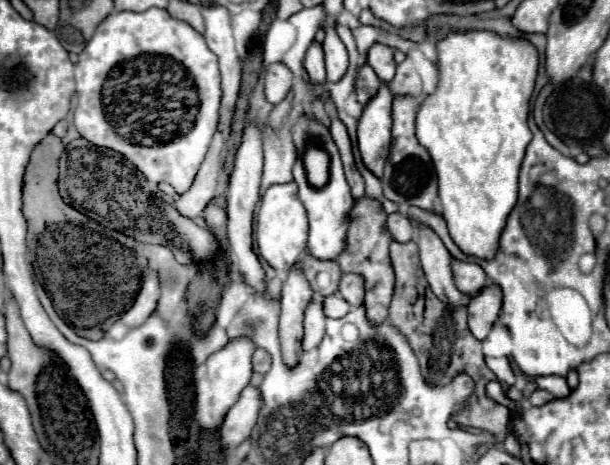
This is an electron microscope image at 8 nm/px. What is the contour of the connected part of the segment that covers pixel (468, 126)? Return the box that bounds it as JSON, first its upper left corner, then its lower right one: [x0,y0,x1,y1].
[417,30,539,260]

